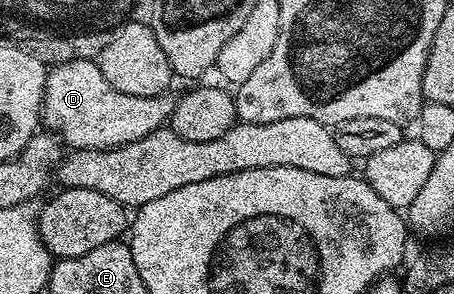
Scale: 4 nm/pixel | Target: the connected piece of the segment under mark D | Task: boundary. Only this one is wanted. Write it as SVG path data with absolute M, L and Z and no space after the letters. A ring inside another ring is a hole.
M93 59L56 63L47 73L41 123L48 132L57 133L68 148L109 149L149 137L149 133L170 120L175 101L176 96L171 93L133 97L133 93L113 89Z

